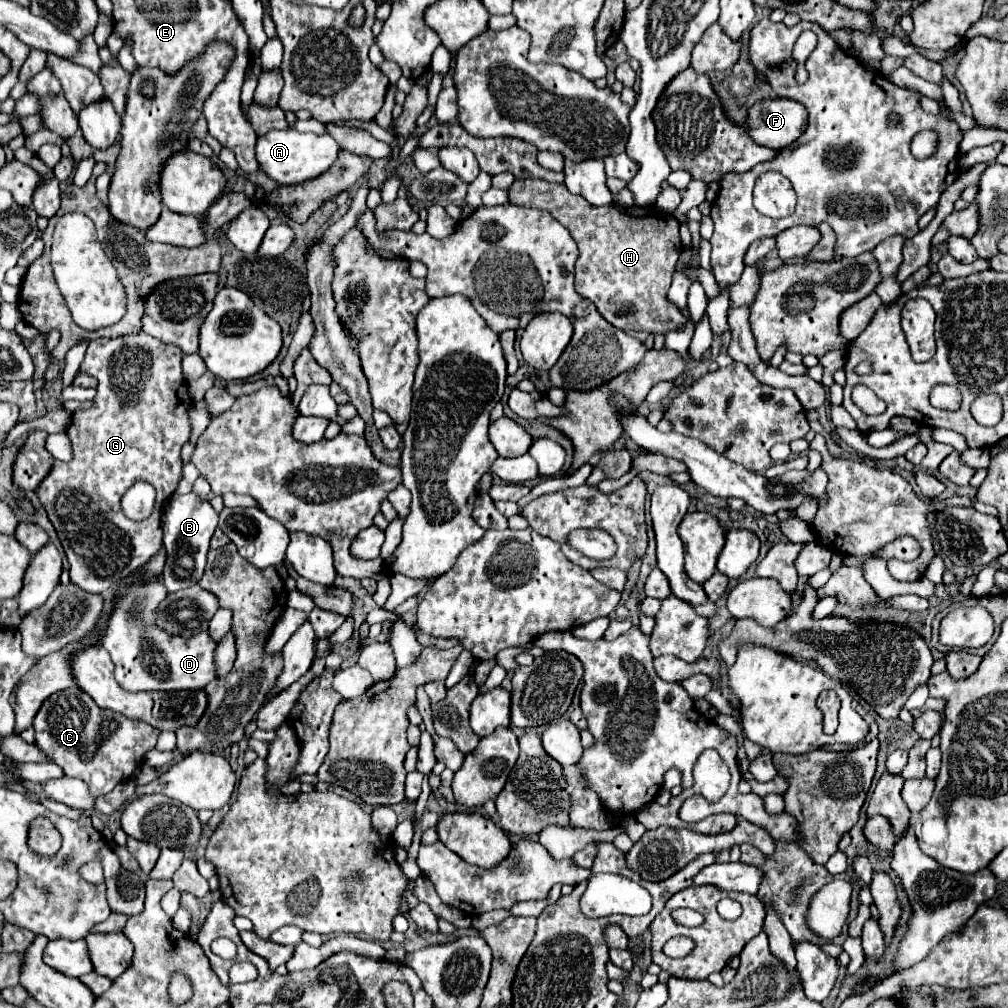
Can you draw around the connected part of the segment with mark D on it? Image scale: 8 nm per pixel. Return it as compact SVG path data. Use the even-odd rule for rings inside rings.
M144 568L124 578L124 582L112 590L112 612L108 616L104 648L116 664L116 682L124 690L204 690L208 682L218 676L214 664L214 650L218 644L208 632L184 638L154 626L158 604L166 596L168 590L164 590L160 578L146 578Z

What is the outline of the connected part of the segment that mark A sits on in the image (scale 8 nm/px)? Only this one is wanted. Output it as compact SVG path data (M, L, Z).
M270 130L256 140L256 160L260 164L260 170L278 184L300 184L320 176L334 164L334 160L338 158L338 150L340 146L330 134L316 136L312 132Z

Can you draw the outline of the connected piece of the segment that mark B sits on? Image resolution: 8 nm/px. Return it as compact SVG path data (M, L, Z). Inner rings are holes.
M196 492L190 494L172 494L162 512L162 528L164 528L164 548L166 548L166 566L162 570L162 580L170 592L178 592L198 580L204 574L206 552L210 548L210 538L218 526L218 512L212 508L208 500L202 500Z

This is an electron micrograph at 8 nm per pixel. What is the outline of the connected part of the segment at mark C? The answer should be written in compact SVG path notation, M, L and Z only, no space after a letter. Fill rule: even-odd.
M76 686L50 694L40 706L32 726L36 746L48 754L48 760L58 764L66 776L84 780L92 796L108 794L116 784L130 780L160 734L160 730L140 720L130 720L112 710L98 708L96 702Z

